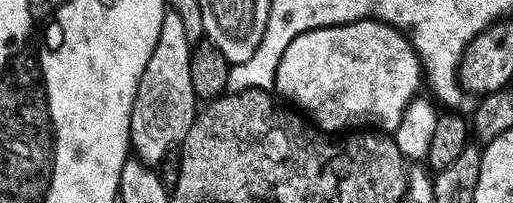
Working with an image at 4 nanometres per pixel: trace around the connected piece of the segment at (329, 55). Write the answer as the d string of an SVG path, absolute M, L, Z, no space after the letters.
M359 20L356 24L319 28L294 38L286 54L282 54L282 62L276 68L274 79L277 88L275 91L322 132L344 134L351 129L348 128L351 124L364 126L369 120L372 123L369 125L375 126L381 133L394 134L399 129L407 108L421 95L420 84L422 88L426 77L420 56L405 33L378 20Z

